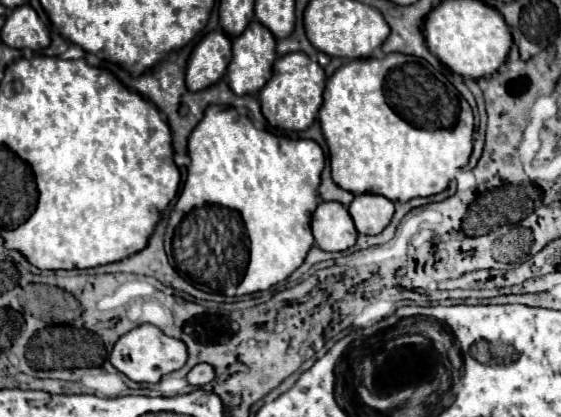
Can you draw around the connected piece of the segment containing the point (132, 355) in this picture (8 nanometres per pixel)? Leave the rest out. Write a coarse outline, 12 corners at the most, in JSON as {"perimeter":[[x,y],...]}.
{"perimeter":[[143,324],[123,334],[111,364],[135,382],[183,368],[187,346]]}

